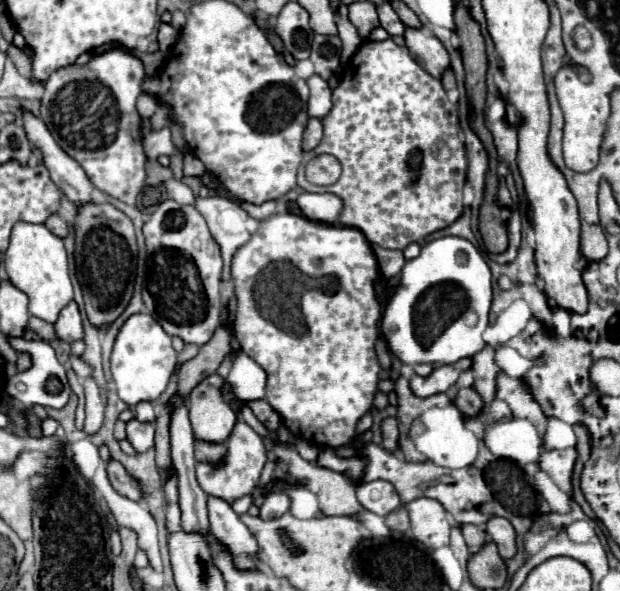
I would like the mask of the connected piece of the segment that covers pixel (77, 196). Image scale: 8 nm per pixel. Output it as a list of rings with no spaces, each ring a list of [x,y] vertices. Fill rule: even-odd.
[[[22,108],[22,122],[24,122],[24,130],[28,140],[32,142],[32,146],[36,146],[42,154],[42,162],[50,172],[52,182],[74,202],[74,204],[86,204],[90,198],[90,190],[92,190],[92,182],[88,180],[88,176],[84,174],[84,170],[80,168],[80,164],[76,164],[76,160],[72,160],[52,138],[52,134],[48,132],[46,124],[36,118],[30,110]]]

